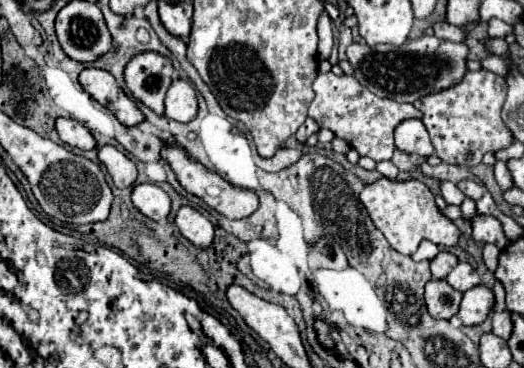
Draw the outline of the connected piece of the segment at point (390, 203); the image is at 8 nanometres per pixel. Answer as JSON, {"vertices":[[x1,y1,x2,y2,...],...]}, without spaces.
{"vertices":[[381,178,365,186,359,198,377,230,383,232,391,248,399,254,413,254,421,240,431,240,437,246,455,246,459,240,459,228,441,214,431,190,419,180,397,182]]}

